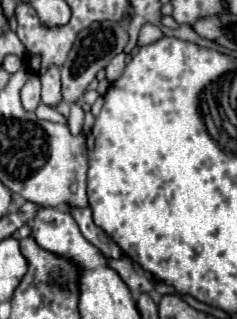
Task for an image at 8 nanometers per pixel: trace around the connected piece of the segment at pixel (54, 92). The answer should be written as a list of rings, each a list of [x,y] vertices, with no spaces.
[[[52,66],[44,74],[40,74],[40,82],[42,82],[42,102],[46,106],[54,106],[54,104],[62,102],[60,70],[56,66]]]

